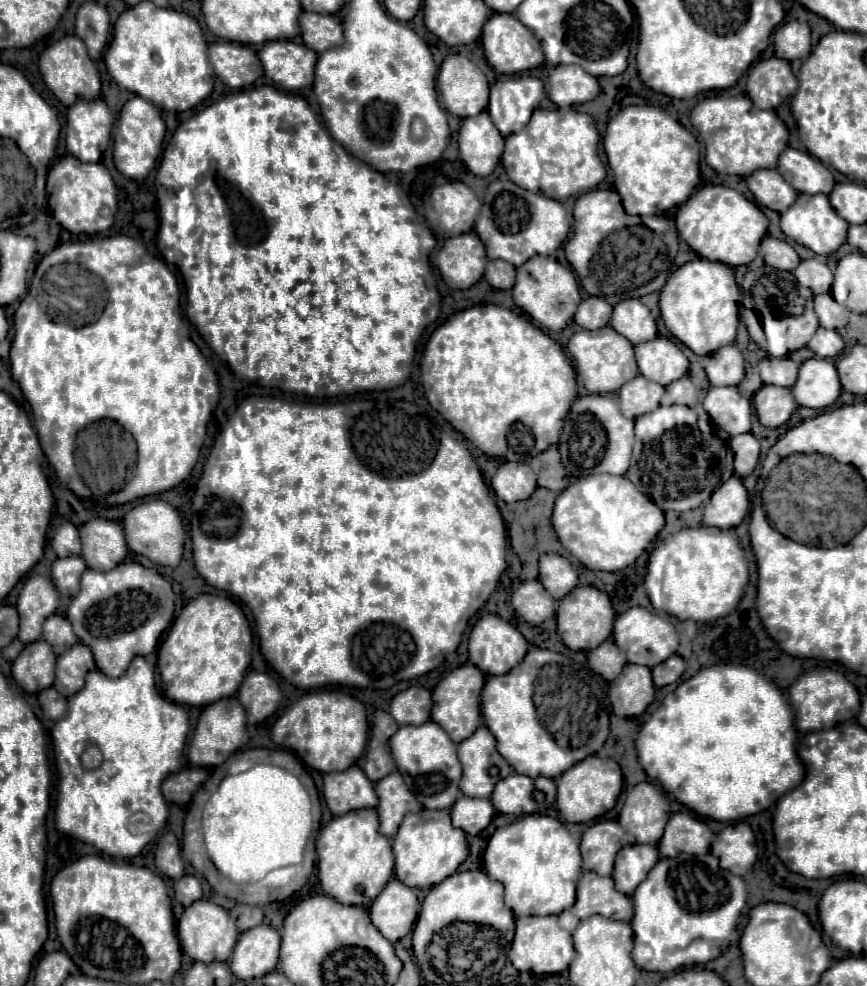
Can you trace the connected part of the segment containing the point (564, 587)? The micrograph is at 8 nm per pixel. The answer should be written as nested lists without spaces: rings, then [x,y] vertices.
[[[544,554],[540,558],[540,582],[544,584],[544,588],[548,588],[552,598],[560,600],[572,588],[576,588],[578,574],[564,556]]]

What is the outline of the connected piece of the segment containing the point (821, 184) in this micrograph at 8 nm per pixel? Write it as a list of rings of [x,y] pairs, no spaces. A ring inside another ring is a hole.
[[[786,148],[778,160],[778,172],[798,192],[830,194],[834,188],[834,178],[830,170],[808,152]]]

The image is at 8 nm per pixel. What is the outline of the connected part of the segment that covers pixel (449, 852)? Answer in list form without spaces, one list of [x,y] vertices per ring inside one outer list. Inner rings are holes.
[[[420,810],[418,814],[408,814],[404,824],[400,824],[400,832],[394,836],[394,874],[402,884],[410,888],[430,888],[440,880],[448,878],[456,868],[466,860],[468,846],[466,834],[460,828],[454,828],[448,816],[448,810]]]

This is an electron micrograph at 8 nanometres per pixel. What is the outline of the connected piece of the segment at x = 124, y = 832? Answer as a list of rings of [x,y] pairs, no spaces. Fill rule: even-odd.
[[[136,656],[126,674],[120,678],[108,678],[100,670],[92,670],[86,676],[86,686],[68,698],[68,714],[52,728],[52,744],[56,752],[58,768],[58,804],[56,804],[56,828],[62,834],[92,844],[102,854],[112,858],[132,858],[158,834],[166,824],[168,804],[162,796],[162,782],[168,774],[178,772],[180,756],[184,752],[186,736],[190,731],[188,714],[180,704],[166,700],[154,680],[154,666],[144,656]],[[88,746],[98,746],[104,754],[104,762],[98,770],[84,770],[80,756]]]

